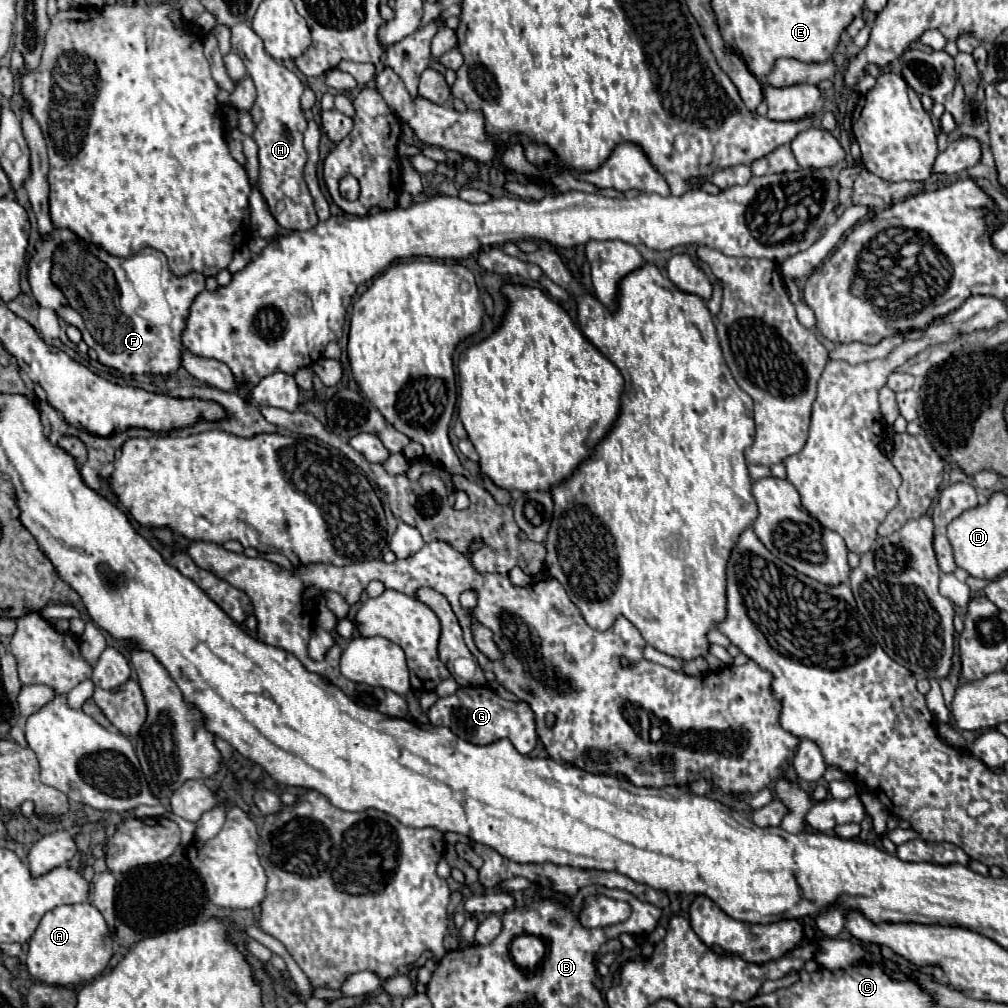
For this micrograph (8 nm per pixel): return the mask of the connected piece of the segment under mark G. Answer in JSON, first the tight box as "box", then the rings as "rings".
{"box":[429,687,537,755],"rings":[[[459,687],[453,695],[441,697],[429,711],[429,721],[431,725],[447,727],[451,729],[457,737],[475,743],[475,745],[487,745],[497,739],[507,737],[513,747],[527,755],[533,751],[537,743],[537,729],[535,729],[535,715],[531,707],[525,701],[507,701],[501,699],[491,687]]]}

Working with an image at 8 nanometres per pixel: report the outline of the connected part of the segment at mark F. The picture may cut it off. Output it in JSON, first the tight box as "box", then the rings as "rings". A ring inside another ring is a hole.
{"box":[27,229,205,375],"rings":[[[53,229],[41,239],[41,247],[37,247],[31,255],[27,279],[35,301],[41,307],[57,311],[57,317],[61,317],[63,323],[77,327],[83,333],[83,341],[97,351],[103,365],[131,375],[171,375],[181,367],[181,333],[185,331],[193,299],[205,289],[205,277],[201,273],[189,273],[183,277],[173,275],[167,267],[167,257],[157,249],[143,249],[143,255],[155,255],[163,261],[163,289],[167,299],[171,299],[171,323],[157,325],[137,313],[127,315],[123,309],[117,313],[113,299],[121,291],[115,279],[115,269],[111,267],[115,259],[111,259],[111,255],[97,245],[79,239],[71,229]],[[51,245],[55,247],[53,255]]]}

